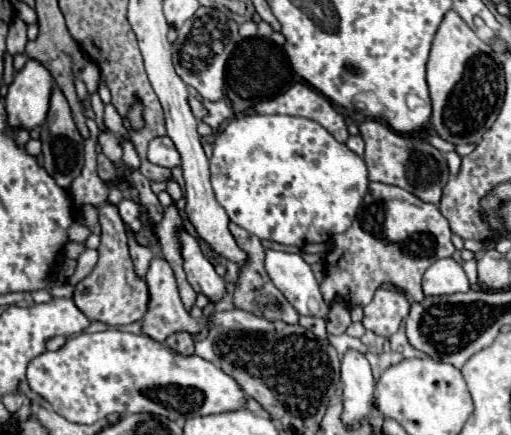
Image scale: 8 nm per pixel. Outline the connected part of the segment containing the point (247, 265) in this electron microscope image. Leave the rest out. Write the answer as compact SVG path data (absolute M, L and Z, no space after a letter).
M230 222L230 232L236 240L236 244L246 252L246 262L240 266L238 270L238 282L234 288L234 296L232 302L236 308L246 310L250 314L256 314L260 318L266 318L268 322L286 322L286 324L296 324L298 322L298 312L292 308L292 304L288 304L288 300L282 296L282 292L272 284L266 268L264 268L264 254L266 250L262 248L262 242L258 236L252 236L248 232L244 232L244 228L236 226Z

